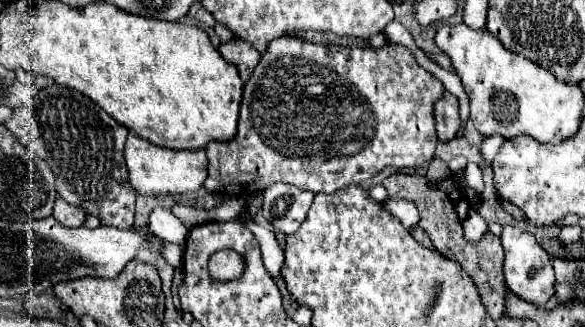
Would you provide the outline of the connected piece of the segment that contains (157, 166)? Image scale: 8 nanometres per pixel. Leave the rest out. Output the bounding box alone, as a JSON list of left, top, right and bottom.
[124,131,208,197]

